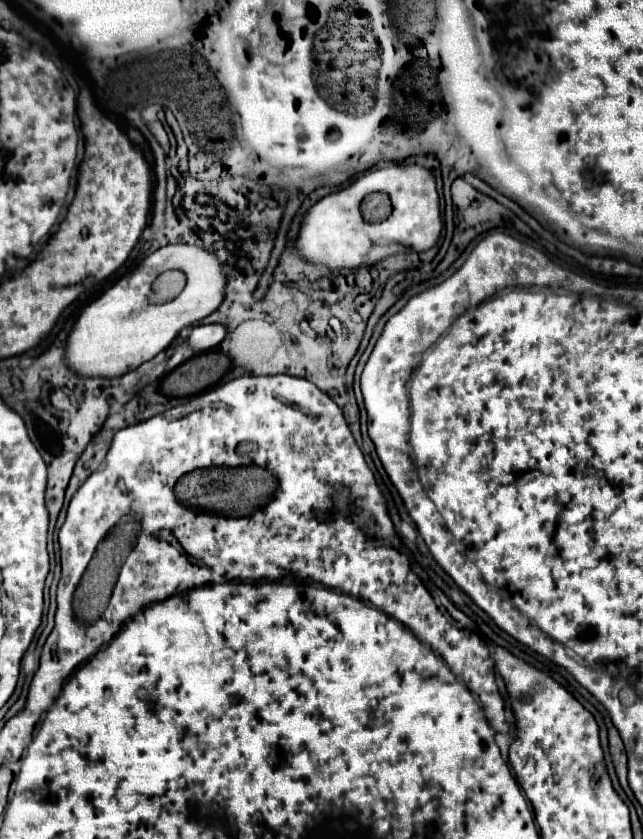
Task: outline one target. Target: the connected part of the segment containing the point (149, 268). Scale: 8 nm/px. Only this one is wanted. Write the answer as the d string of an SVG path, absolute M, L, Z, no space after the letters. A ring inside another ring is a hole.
M188 243L166 245L148 255L132 275L122 277L80 313L68 337L66 361L78 375L86 377L124 375L164 351L184 327L214 313L224 301L226 285L228 277L224 273L224 263L214 251ZM168 269L184 271L188 283L174 301L152 303L152 281Z

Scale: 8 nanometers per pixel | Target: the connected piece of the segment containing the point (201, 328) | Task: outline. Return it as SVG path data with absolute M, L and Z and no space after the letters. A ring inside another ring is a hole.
M212 323L212 325L198 325L192 329L188 343L196 349L196 351L208 351L218 347L224 337L228 335L228 329L220 323Z

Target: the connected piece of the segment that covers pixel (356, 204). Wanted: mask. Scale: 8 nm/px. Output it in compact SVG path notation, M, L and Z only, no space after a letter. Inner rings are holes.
M388 163L386 167L362 173L348 187L326 195L310 207L296 247L304 259L310 259L310 263L322 263L326 267L360 267L384 259L388 247L410 247L414 251L430 249L436 245L440 231L440 197L434 175L422 165ZM374 191L388 193L392 213L384 221L366 223L360 215L360 201Z

